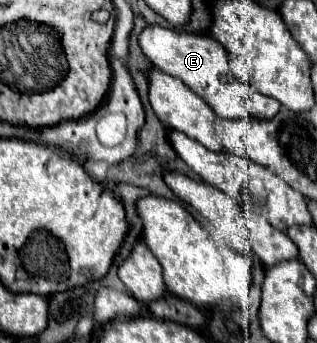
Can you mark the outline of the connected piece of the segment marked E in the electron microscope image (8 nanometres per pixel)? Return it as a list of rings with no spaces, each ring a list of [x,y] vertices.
[[[148,25],[140,33],[138,41],[140,41],[142,53],[150,59],[150,63],[154,67],[158,67],[160,71],[164,71],[172,77],[178,77],[198,97],[202,97],[218,117],[266,119],[266,117],[274,117],[282,109],[282,105],[276,99],[258,93],[244,81],[238,81],[238,77],[234,77],[234,73],[228,67],[228,55],[224,51],[224,47],[208,35],[180,33],[180,31],[162,27],[162,25]]]

